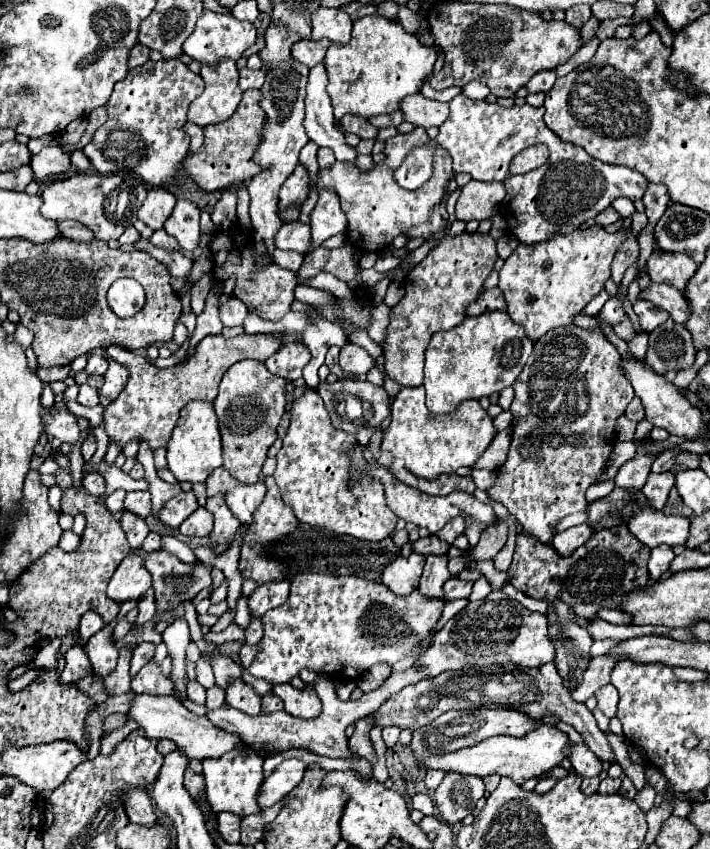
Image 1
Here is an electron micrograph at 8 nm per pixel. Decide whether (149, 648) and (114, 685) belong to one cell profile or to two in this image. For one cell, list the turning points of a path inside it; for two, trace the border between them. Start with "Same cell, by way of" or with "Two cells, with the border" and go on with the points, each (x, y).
Two cells, with the border (132, 676), (130, 670), (134, 646)

